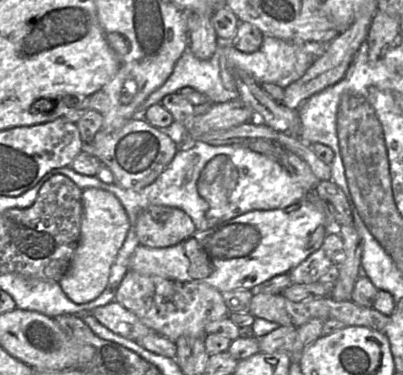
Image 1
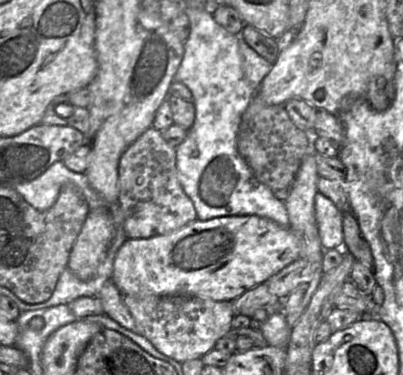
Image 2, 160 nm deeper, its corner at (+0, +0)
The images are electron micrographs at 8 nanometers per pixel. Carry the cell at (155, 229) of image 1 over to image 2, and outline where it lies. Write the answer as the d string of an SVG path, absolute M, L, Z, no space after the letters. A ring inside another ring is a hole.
M154 126L148 128L121 155L118 181L118 202L127 238L146 239L165 235L197 219L194 205L177 177L176 147L170 146L162 132Z

